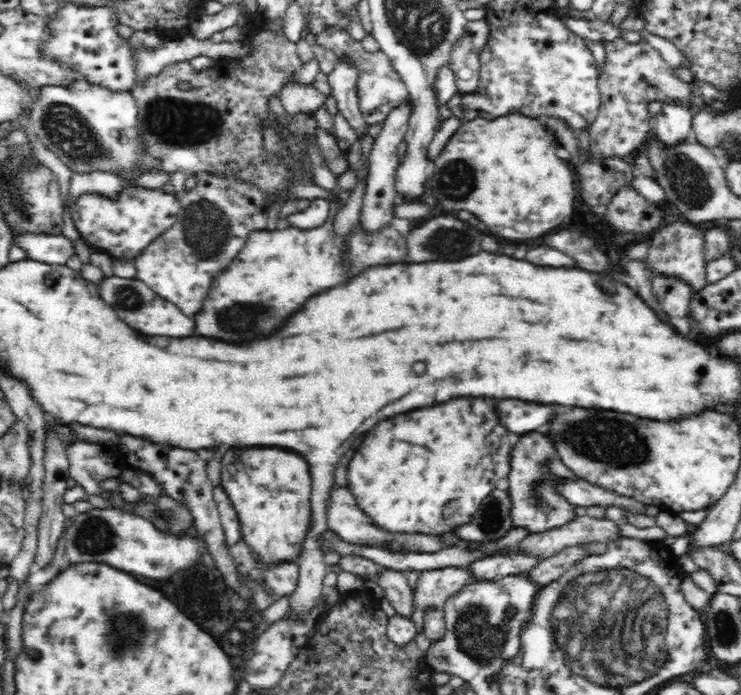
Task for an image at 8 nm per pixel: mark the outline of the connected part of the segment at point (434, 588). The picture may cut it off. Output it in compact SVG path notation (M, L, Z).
M471 565L444 566L420 570L415 587L415 601L421 609L426 606L443 608L444 602L475 580Z

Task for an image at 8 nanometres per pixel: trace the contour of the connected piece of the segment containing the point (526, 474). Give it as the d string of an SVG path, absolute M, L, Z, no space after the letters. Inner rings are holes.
M528 432L518 438L514 448L510 450L510 472L507 476L506 494L510 494L508 499L512 502L510 526L526 529L527 534L537 535L550 529L564 527L579 517L576 504L572 504L558 492L558 486L562 486L564 480L550 470L550 462L554 460L558 460L558 450L550 434Z

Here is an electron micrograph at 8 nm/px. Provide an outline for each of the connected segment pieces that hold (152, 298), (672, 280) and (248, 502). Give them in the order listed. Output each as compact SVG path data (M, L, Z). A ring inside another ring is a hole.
M114 274L113 277L105 277L99 283L99 287L99 292L106 300L106 304L110 304L116 314L122 316L124 322L130 328L138 330L140 334L166 336L166 338L194 336L194 330L196 330L194 318L188 318L186 314L182 314L182 310L178 306L174 306L172 302L168 302L162 296L158 296L156 292L152 292L142 280L120 278Z
M658 273L652 282L654 296L662 304L662 310L670 316L688 316L690 304L698 292L690 283L674 276Z
M232 446L228 454L219 458L219 472L221 487L237 512L245 541L261 554L265 562L296 560L310 520L309 498L313 487L313 474L306 458L280 446Z

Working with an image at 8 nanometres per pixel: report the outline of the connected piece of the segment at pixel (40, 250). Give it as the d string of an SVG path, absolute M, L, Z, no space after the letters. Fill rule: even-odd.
M54 235L52 238L24 236L19 240L19 246L27 251L29 259L45 264L66 265L76 255L74 241L63 235Z

